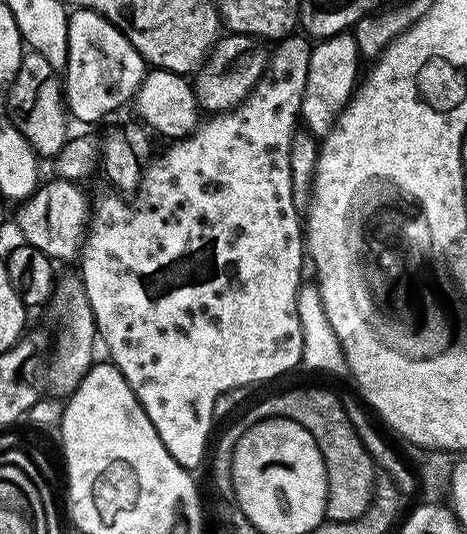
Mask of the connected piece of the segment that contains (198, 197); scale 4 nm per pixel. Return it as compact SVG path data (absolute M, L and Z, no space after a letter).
M299 32L282 39L276 45L279 47L270 51L267 70L250 96L240 106L235 106L223 114L210 115L206 120L200 121L198 128L189 137L174 139L164 154L157 155L151 163L148 161L143 167L139 188L130 200L118 192L110 192L111 194L103 194L91 202L91 217L81 251L81 277L89 308L93 308L98 337L111 353L109 361L120 370L141 408L145 408L145 416L149 416L153 428L157 428L157 436L161 436L161 444L165 444L169 456L173 456L177 464L192 472L198 471L203 457L205 462L209 454L211 417L215 414L215 401L230 390L239 390L242 386L253 385L254 382L271 382L274 378L289 373L295 365L298 367L303 361L302 328L298 320L297 298L299 287L305 278L305 230L301 225L301 212L293 204L289 152L303 113L303 97L309 76L312 45L312 39Z

